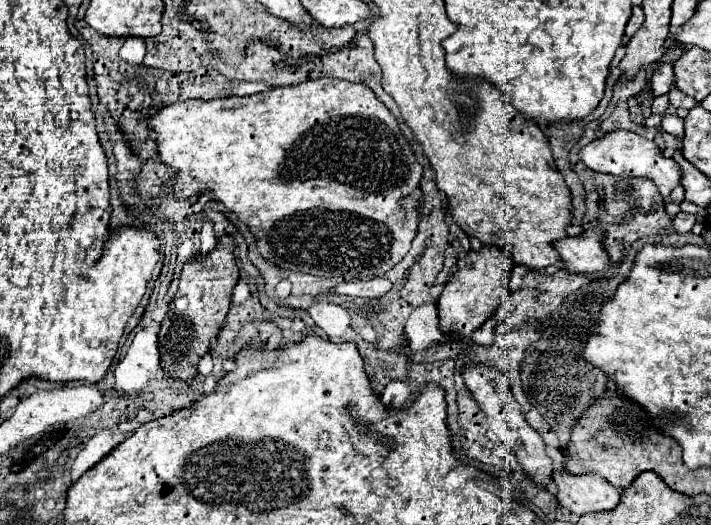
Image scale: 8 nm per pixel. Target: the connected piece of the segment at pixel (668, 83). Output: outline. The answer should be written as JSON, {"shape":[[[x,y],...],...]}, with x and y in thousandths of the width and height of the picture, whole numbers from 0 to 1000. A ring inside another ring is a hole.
{"shape":[[[930,120],[918,147],[916,147],[916,173],[918,173],[918,185],[927,185],[927,181],[938,181],[941,170],[947,166],[949,158],[949,147],[947,147],[947,124],[944,120]]]}

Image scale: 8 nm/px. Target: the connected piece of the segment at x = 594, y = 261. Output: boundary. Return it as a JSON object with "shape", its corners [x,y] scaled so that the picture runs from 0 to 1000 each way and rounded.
{"shape":[[[820,440],[812,451],[795,451],[778,463],[795,516],[803,524],[831,524],[857,512],[854,482],[842,463],[842,440]]]}

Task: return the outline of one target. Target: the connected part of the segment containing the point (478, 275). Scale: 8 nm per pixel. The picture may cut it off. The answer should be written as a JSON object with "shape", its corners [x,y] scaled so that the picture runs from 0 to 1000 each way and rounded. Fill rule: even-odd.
{"shape":[[[679,467],[674,478],[657,478],[643,490],[643,516],[632,528],[620,566],[617,566],[617,623],[623,634],[637,634],[643,642],[660,646],[668,627],[674,627],[693,592],[713,570],[716,554],[716,516],[724,505],[719,482],[707,470]]]}

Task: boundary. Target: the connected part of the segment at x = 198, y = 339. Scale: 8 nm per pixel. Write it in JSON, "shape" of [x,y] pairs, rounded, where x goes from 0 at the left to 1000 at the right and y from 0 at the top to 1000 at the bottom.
{"shape":[[[316,448],[305,459],[302,474],[291,486],[274,486],[257,505],[252,550],[238,577],[238,592],[224,630],[224,669],[229,703],[263,730],[277,714],[277,688],[294,669],[294,646],[302,642],[319,604],[325,558],[336,531],[331,497],[331,459]]]}

